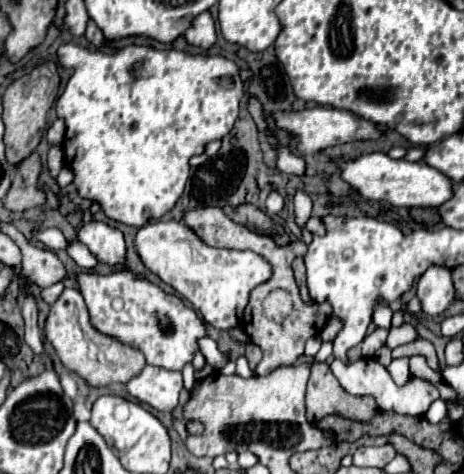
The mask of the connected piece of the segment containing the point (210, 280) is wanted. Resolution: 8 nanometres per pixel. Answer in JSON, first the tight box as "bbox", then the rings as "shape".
{"bbox":[134,220,272,330],"shape":[[[160,220],[142,226],[136,234],[134,246],[146,268],[186,298],[210,326],[220,330],[240,328],[252,288],[272,278],[272,264],[264,256],[252,250],[210,248],[202,244],[186,224],[176,220]]]}

